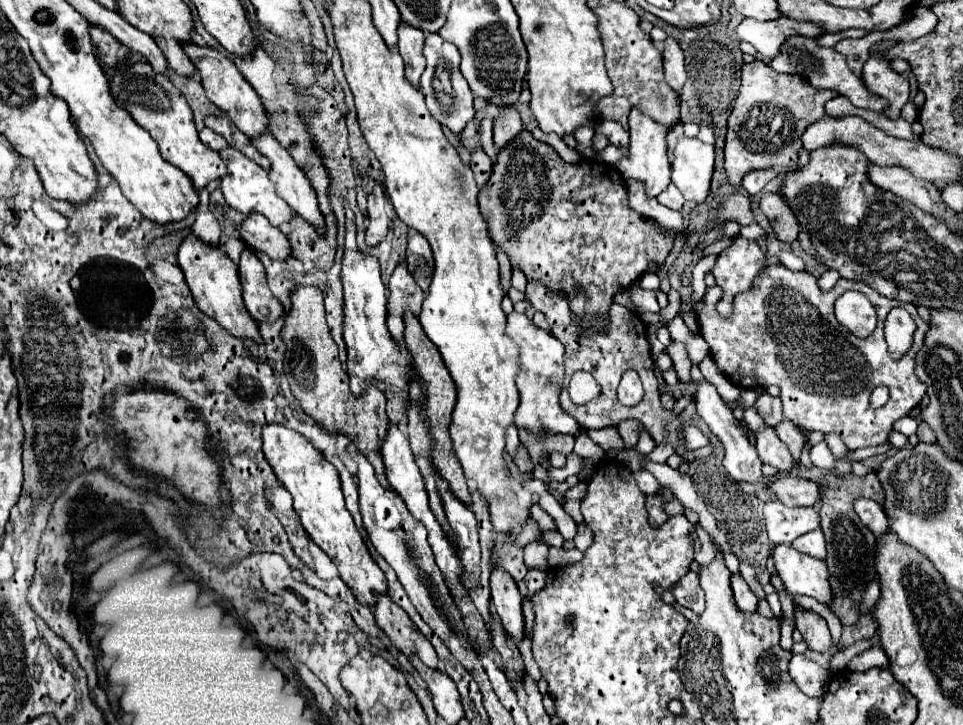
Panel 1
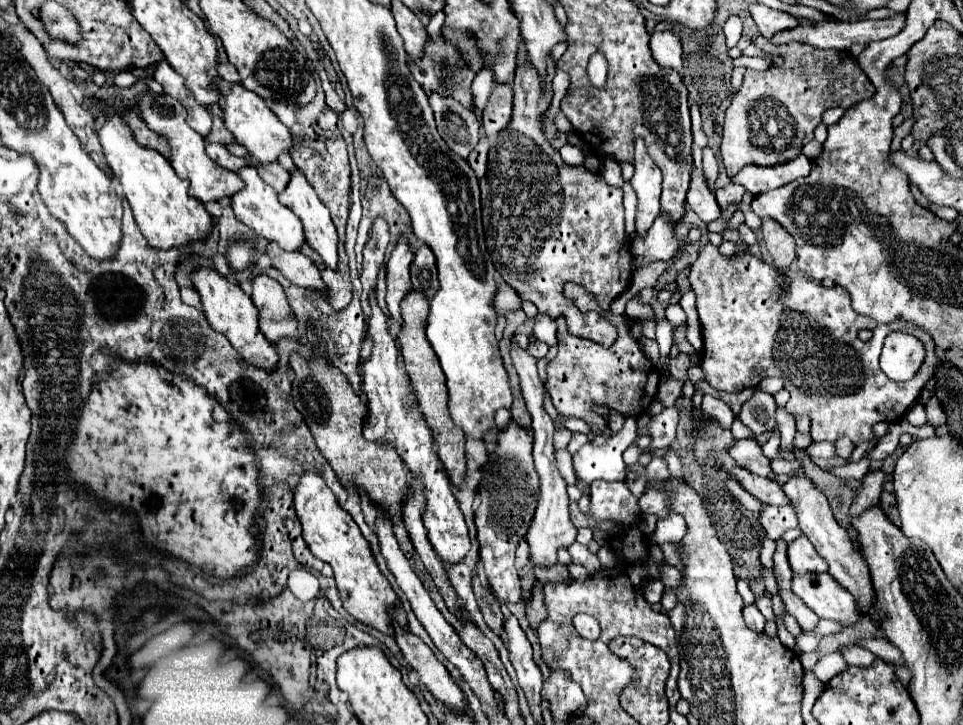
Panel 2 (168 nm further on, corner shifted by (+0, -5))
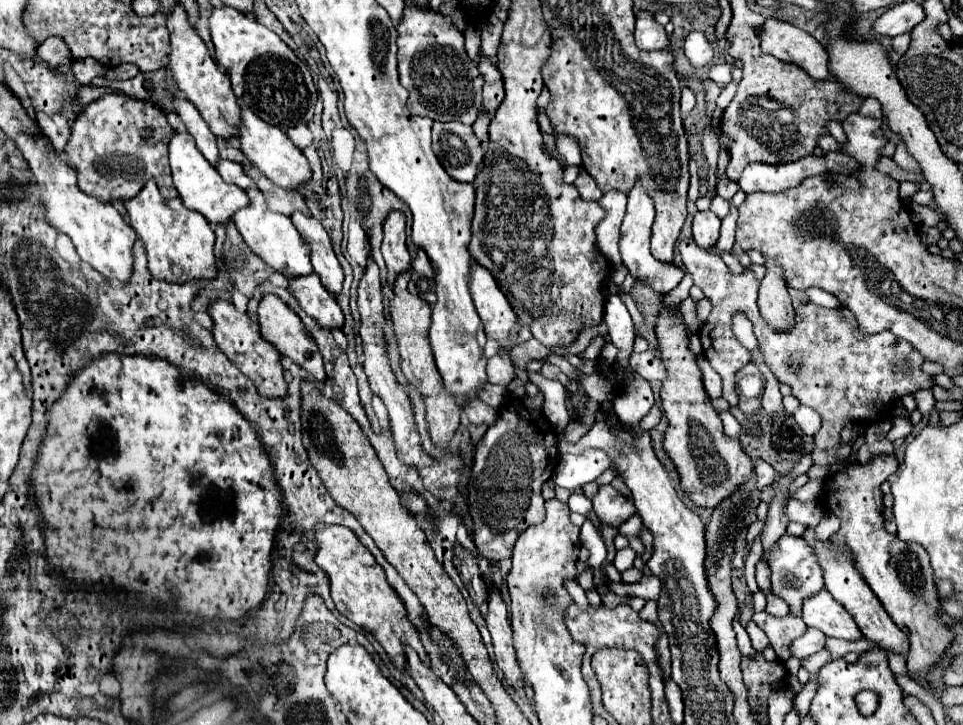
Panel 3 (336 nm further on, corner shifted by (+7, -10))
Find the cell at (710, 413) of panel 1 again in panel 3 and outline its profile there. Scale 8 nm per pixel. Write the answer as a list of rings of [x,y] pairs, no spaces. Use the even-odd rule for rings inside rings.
[[[758,459],[758,461],[754,463],[754,471],[756,471],[756,475],[758,475],[758,487],[760,487],[760,489],[774,483],[776,471],[774,471],[766,461],[760,461],[760,459]]]

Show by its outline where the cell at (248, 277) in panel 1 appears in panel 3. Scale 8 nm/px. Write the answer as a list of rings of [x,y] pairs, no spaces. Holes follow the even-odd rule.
[[[266,295],[262,301],[260,301],[260,307],[258,307],[258,323],[260,323],[260,333],[266,341],[272,341],[272,345],[286,357],[292,359],[292,363],[300,365],[302,369],[306,369],[308,373],[314,375],[316,381],[324,383],[326,379],[326,373],[324,373],[324,363],[322,363],[322,355],[316,347],[316,341],[312,339],[312,335],[308,333],[308,329],[304,327],[302,319],[286,305],[282,303],[280,299],[276,299],[274,295]]]

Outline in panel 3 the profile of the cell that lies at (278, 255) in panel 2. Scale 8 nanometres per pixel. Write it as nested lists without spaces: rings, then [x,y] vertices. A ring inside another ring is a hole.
[[[306,275],[300,279],[290,279],[288,289],[300,303],[300,307],[314,317],[324,329],[342,329],[344,313],[336,303],[336,297],[324,289],[318,275]]]

